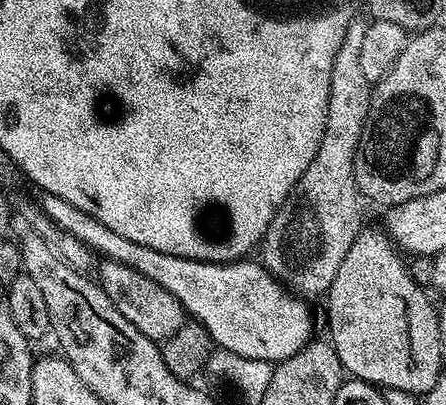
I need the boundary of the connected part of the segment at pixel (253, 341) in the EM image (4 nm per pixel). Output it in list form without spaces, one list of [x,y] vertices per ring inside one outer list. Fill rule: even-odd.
[[[44,193],[42,197],[43,210],[56,231],[77,236],[84,248],[97,252],[101,250],[116,263],[132,266],[161,284],[169,293],[177,296],[184,311],[207,330],[216,347],[251,357],[255,361],[278,364],[302,352],[312,341],[311,310],[302,302],[304,299],[288,289],[258,261],[240,260],[220,264],[177,258],[145,248],[145,244],[125,240],[125,236],[113,232],[113,228],[105,228],[101,220],[89,216],[89,212],[81,212],[77,204],[61,200],[61,196]]]

